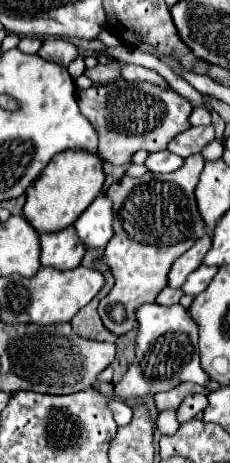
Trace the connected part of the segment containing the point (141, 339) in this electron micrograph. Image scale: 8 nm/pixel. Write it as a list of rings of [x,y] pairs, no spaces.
[[[144,304],[138,310],[138,324],[136,360],[124,374],[122,382],[114,386],[118,398],[144,398],[146,394],[170,390],[180,382],[206,384],[210,380],[198,360],[198,326],[184,306]]]

